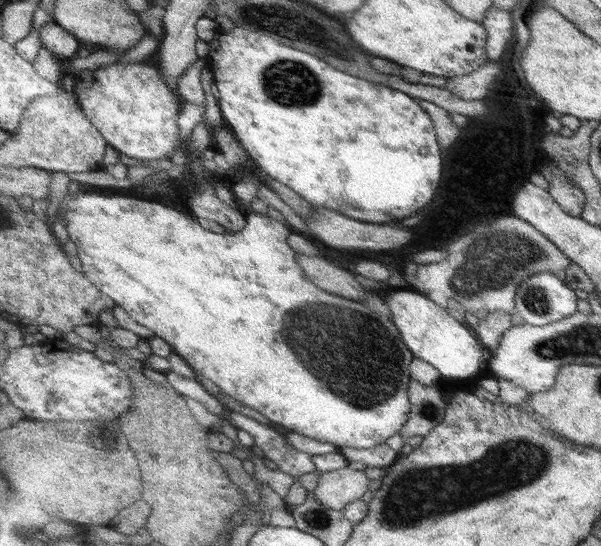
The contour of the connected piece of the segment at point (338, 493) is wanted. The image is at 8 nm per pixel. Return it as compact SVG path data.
M345 468L321 474L321 483L313 492L321 505L344 511L349 504L362 500L371 486L365 471Z

